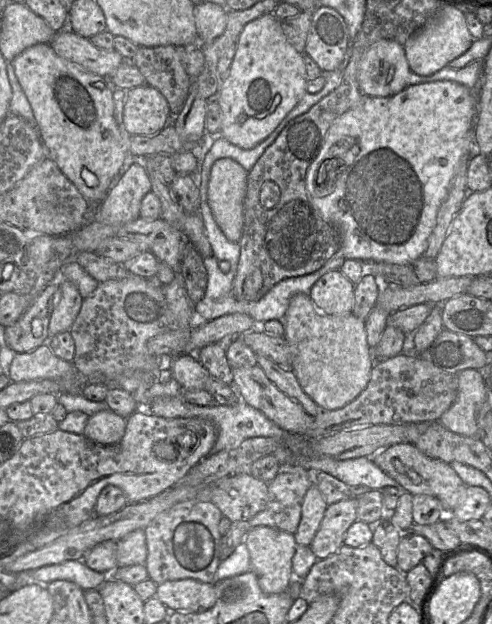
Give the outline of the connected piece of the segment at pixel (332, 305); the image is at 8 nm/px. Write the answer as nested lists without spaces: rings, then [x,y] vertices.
[[[331,270],[315,282],[308,295],[320,312],[344,315],[352,313],[354,288],[340,270]]]

